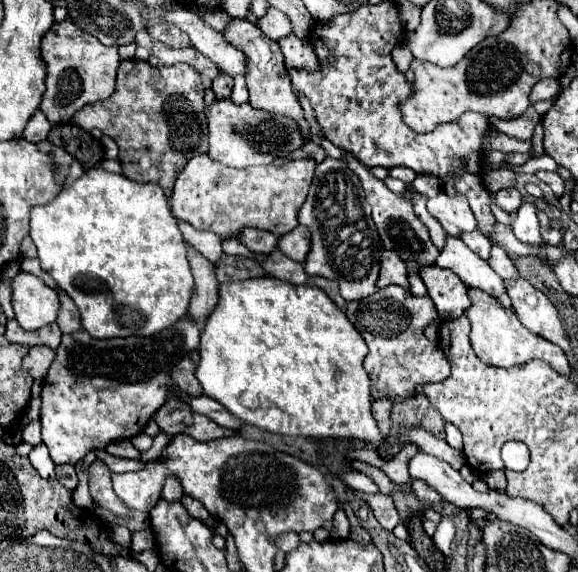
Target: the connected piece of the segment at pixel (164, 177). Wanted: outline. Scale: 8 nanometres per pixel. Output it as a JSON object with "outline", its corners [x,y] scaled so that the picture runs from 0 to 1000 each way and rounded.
{"outline":[[[221,103],[221,107],[211,107],[208,117],[204,117],[204,145],[201,145],[201,159],[173,177],[173,180],[159,180],[152,187],[142,187],[128,208],[125,208],[128,219],[135,219],[138,226],[173,226],[176,233],[190,236],[204,257],[208,257],[208,278],[215,285],[215,306],[228,316],[242,316],[242,320],[273,320],[280,330],[284,330],[284,341],[294,344],[298,341],[298,330],[301,330],[301,316],[304,316],[304,306],[318,295],[318,285],[325,285],[325,278],[332,278],[332,271],[346,271],[346,267],[356,267],[360,264],[360,212],[356,212],[356,201],[353,201],[353,145],[346,138],[346,131],[325,117],[325,110],[301,110],[294,117],[263,117],[256,107],[242,107],[242,103]]]}

